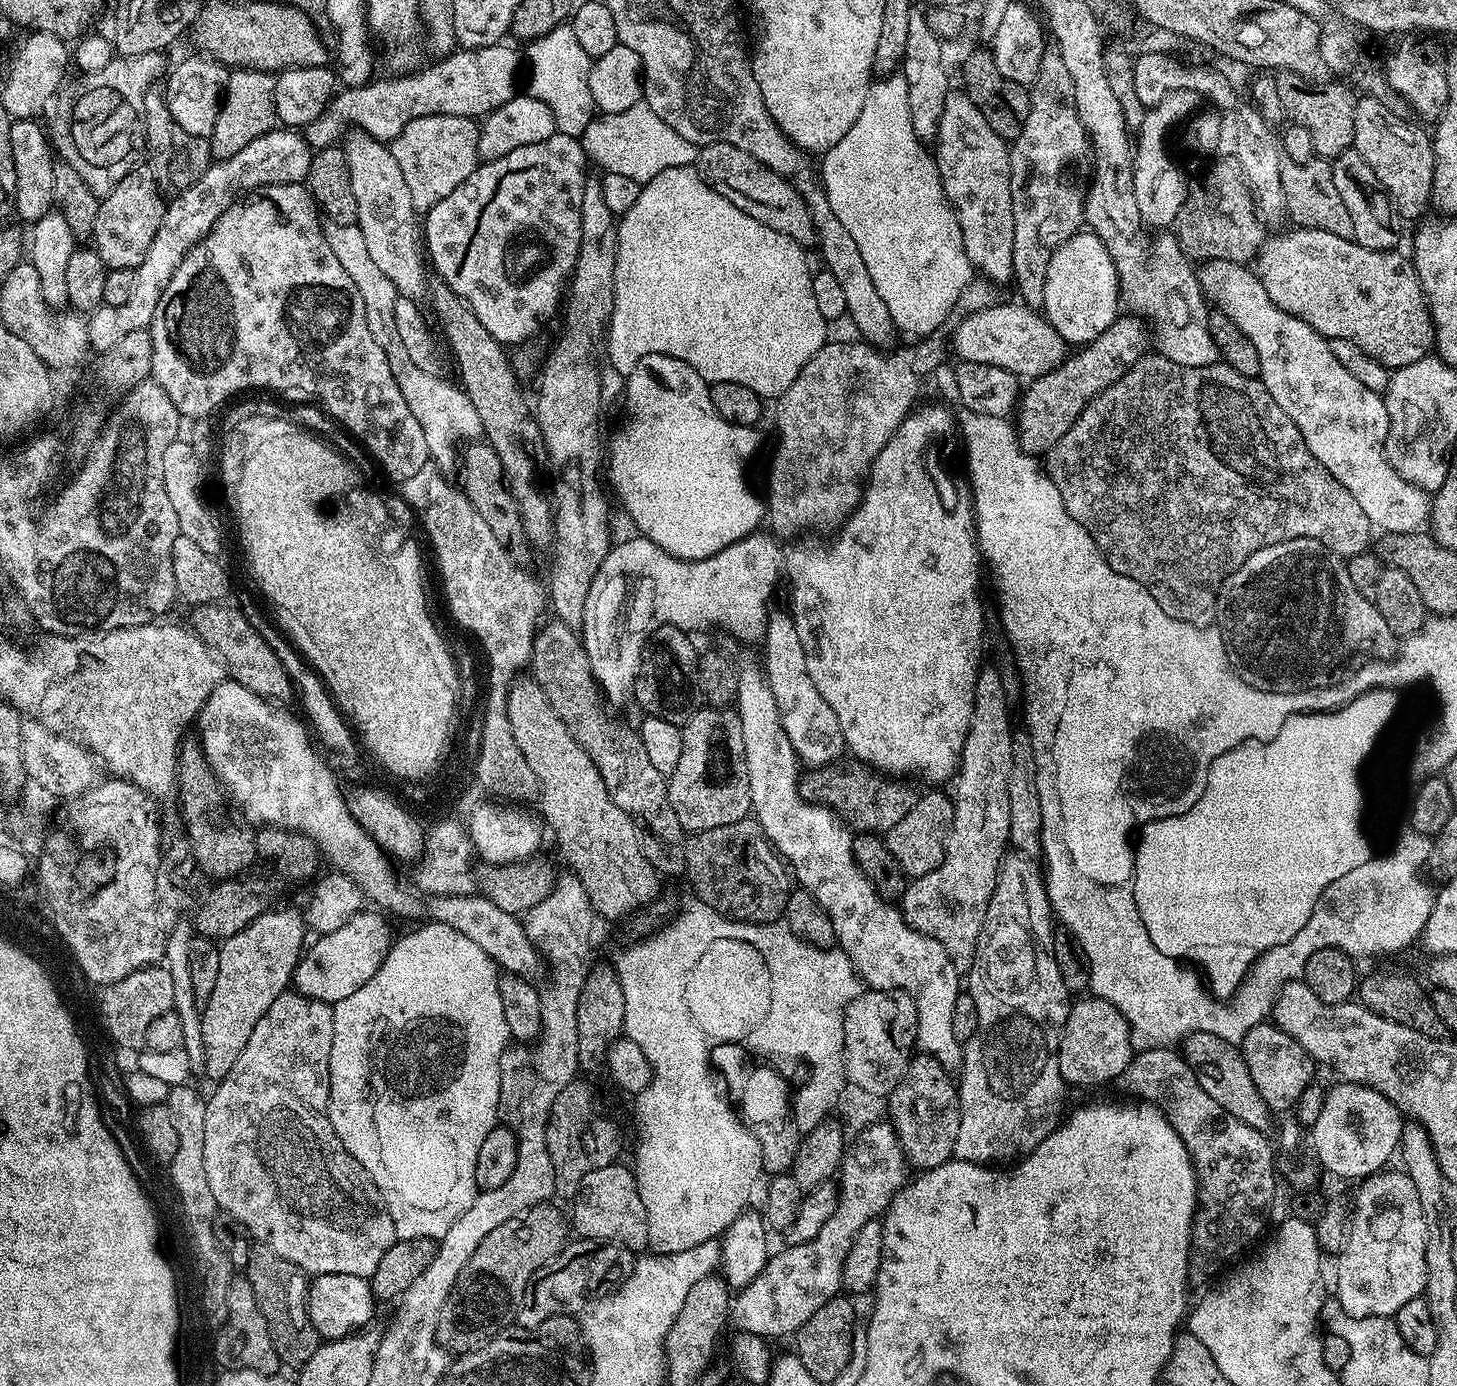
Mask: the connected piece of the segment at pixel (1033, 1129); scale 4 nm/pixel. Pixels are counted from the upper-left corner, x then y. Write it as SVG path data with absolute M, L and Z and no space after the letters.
M1009 851L1000 861L1000 869L996 872L996 885L988 899L986 914L982 922L982 930L976 939L976 949L972 959L972 967L966 972L966 988L971 992L974 1002L978 1006L978 1022L980 1031L963 1045L963 1066L960 1069L958 1087L960 1090L960 1120L958 1139L955 1143L953 1157L962 1161L994 1164L1022 1158L1036 1149L1050 1133L1059 1125L1060 1106L1064 1091L1066 1091L1061 1072L1058 1070L1057 1058L1060 1035L1066 1026L1066 1018L1070 1007L1070 993L1063 985L1062 975L1059 974L1058 963L1055 962L1052 936L1054 931L1054 913L1052 905L1048 903L1048 890L1044 887L1044 873L1041 865L1031 856L1022 852Z

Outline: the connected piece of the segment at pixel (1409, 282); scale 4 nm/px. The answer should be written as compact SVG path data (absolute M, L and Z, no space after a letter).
M1297 227L1296 232L1292 232L1289 236L1278 236L1274 240L1272 238L1265 239L1259 253L1258 253L1258 265L1260 264L1260 268L1258 267L1258 275L1260 281L1262 282L1262 286L1266 286L1266 294L1270 294L1270 302L1274 302L1274 306L1278 306L1282 310L1286 310L1289 314L1291 314L1294 318L1298 318L1302 322L1306 322L1317 334L1322 337L1327 338L1329 341L1334 340L1345 340L1346 342L1354 342L1354 346L1358 346L1362 350L1366 350L1366 354L1370 354L1372 357L1376 359L1379 364L1383 364L1385 368L1389 370L1395 370L1401 368L1402 366L1410 366L1410 362L1418 362L1423 356L1429 355L1436 347L1436 327L1434 326L1434 322L1432 321L1432 309L1428 307L1428 297L1424 295L1424 288L1420 284L1420 276L1416 273L1416 265L1413 263L1411 259L1407 255L1399 256L1399 251L1393 250L1390 252L1379 252L1378 250L1366 250L1362 246L1358 246L1356 241L1353 239L1347 240L1346 238L1342 238L1338 234L1326 234L1326 230L1310 230L1309 228Z

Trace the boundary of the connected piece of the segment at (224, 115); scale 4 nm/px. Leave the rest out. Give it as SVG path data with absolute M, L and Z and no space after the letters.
M236 68L229 71L218 110L218 122L214 122L214 130L210 137L213 161L225 160L238 154L238 150L250 146L254 138L262 138L262 134L277 127L274 89L276 76L271 72L257 72L254 68Z

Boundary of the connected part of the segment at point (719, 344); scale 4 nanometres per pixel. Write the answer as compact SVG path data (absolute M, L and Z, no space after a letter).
M695 167L671 168L662 170L654 178L650 178L641 187L638 199L626 214L619 217L616 224L616 237L618 238L618 250L616 251L616 265L614 266L614 310L612 321L606 329L606 345L608 344L608 360L612 363L614 371L620 378L626 378L646 358L646 354L666 354L686 362L692 369L708 381L709 385L718 382L738 382L738 386L747 386L754 390L761 398L778 398L786 390L790 390L790 382L798 378L802 366L818 354L818 350L829 339L829 321L824 320L821 311L818 310L814 300L812 289L813 269L808 269L808 260L804 257L805 249L796 241L778 234L778 230L770 230L770 226L762 226L750 214L738 210L734 202L726 202L722 194L714 191L703 180Z

